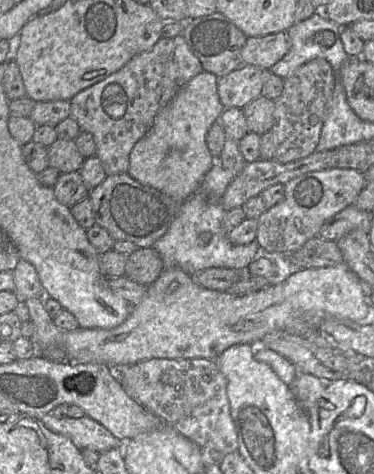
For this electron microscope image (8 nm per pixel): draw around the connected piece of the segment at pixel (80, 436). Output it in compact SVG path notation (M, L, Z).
M45 414L41 416L39 419L44 424L44 426L48 428L50 431L68 437L79 450L92 449L101 454L112 448L122 447L123 449L123 443L119 439L114 437L113 434L102 424L93 420L87 415L75 419L69 417L56 418L52 414Z

